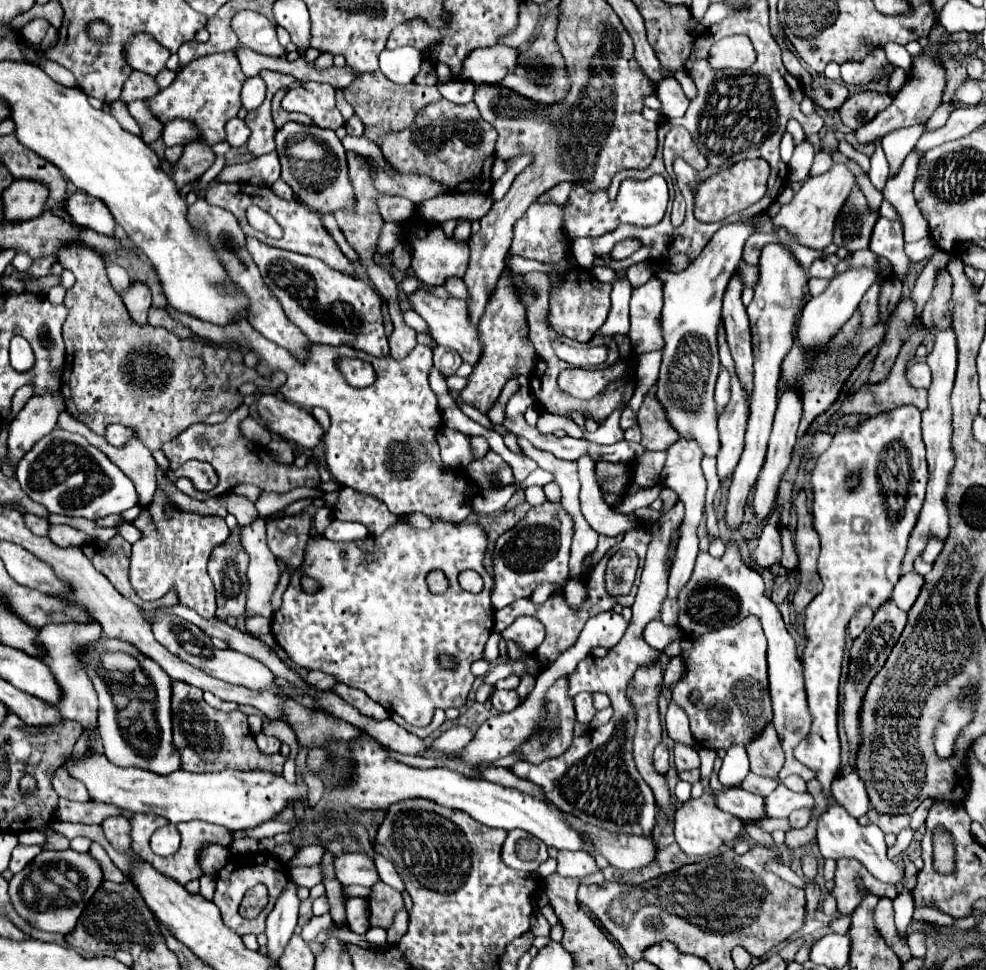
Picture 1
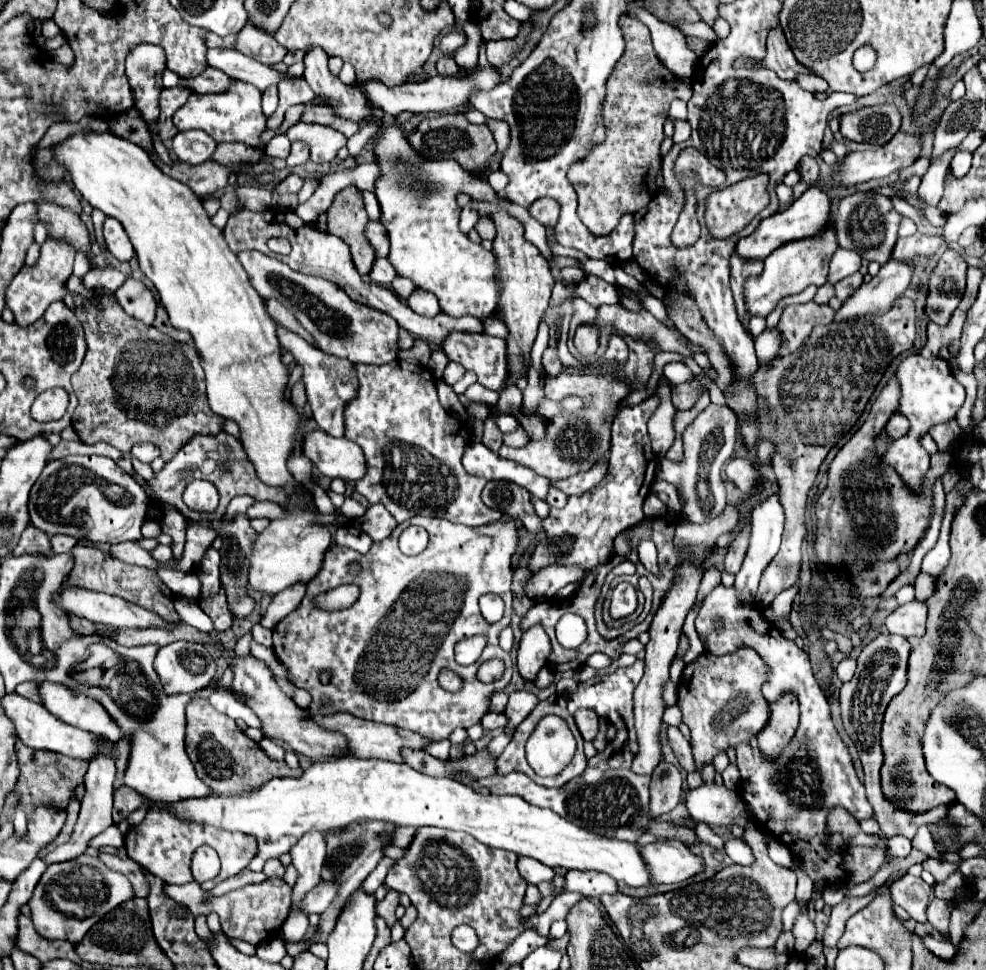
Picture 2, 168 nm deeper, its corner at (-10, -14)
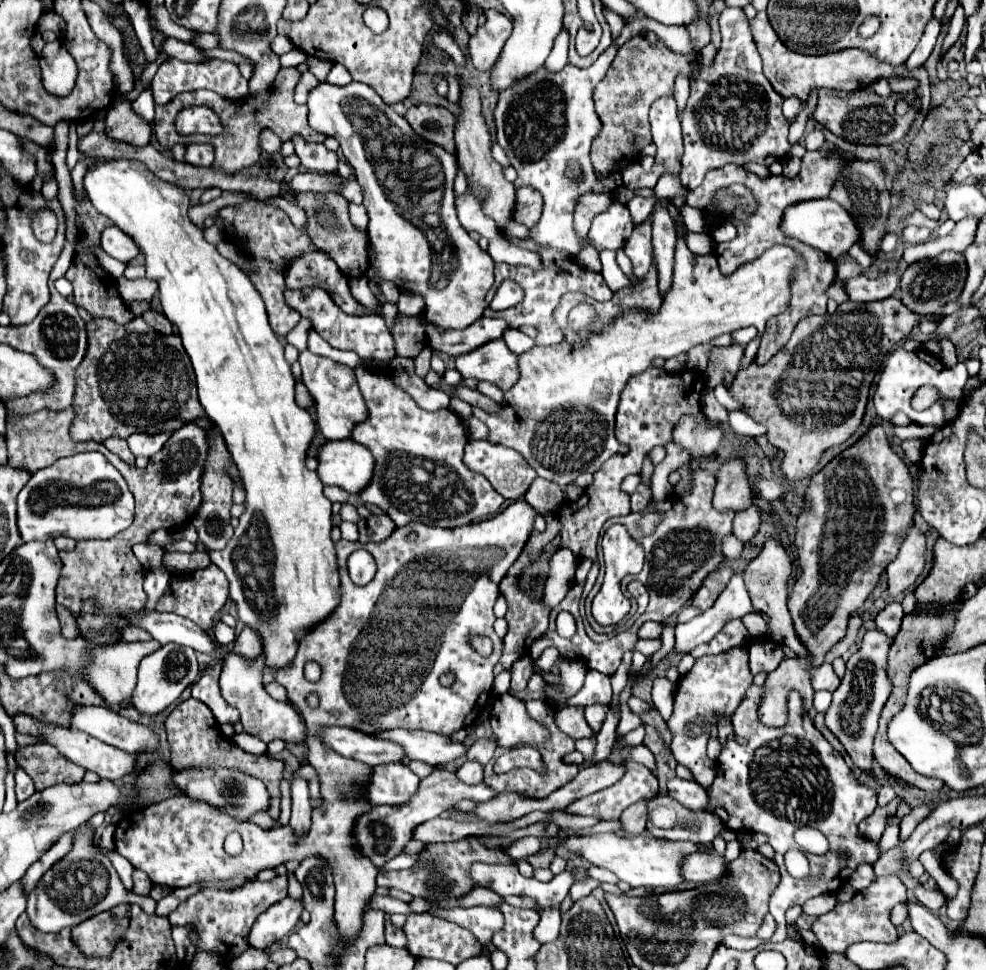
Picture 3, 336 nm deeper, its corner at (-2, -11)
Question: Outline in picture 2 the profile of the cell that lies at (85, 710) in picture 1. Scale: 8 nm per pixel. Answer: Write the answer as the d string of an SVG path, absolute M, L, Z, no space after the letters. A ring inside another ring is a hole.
M106 755L98 757L94 763L90 763L88 767L88 773L86 773L86 795L82 799L82 807L80 807L80 815L78 815L78 821L74 825L74 831L72 831L72 837L68 843L64 845L58 845L54 851L50 851L44 861L46 865L52 865L52 863L62 863L62 861L70 861L78 855L82 855L90 843L92 837L96 837L98 833L102 833L106 827L110 827L114 821L112 821L112 797L114 797L114 775L116 775L116 767L114 767L114 761L112 759L106 759Z

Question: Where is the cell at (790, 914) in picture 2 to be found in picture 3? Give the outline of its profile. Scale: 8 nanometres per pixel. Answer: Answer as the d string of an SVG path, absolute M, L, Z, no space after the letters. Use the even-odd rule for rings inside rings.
M768 914L766 918L764 918L764 924L762 924L762 928L758 930L758 938L762 938L762 940L770 940L770 936L774 934L774 930L776 930L776 924L774 924L774 918Z

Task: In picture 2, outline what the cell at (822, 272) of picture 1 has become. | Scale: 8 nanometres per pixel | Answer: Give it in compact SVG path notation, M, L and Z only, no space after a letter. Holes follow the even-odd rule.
M854 273L854 275L850 275L850 277L842 279L842 281L838 281L838 283L834 285L834 287L836 287L836 297L838 297L840 301L846 301L848 295L854 293L862 283L864 283L862 273Z

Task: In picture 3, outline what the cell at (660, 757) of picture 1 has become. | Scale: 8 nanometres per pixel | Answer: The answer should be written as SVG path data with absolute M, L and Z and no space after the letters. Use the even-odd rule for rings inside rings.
M642 798L622 812L620 822L628 834L636 836L636 834L642 834L646 830L646 800L648 798Z

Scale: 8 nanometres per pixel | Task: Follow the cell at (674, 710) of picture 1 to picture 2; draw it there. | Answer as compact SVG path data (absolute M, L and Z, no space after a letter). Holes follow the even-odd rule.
M674 705L674 707L670 707L670 709L666 709L664 711L664 717L662 717L662 721L666 723L666 725L680 725L682 723L682 713L680 713L680 709L678 709L678 705Z

